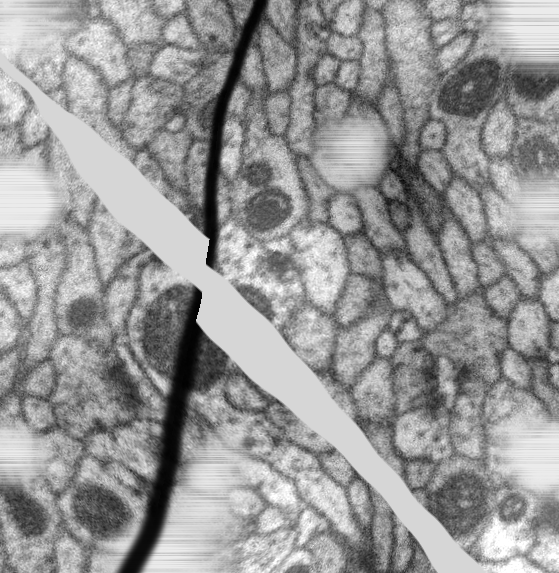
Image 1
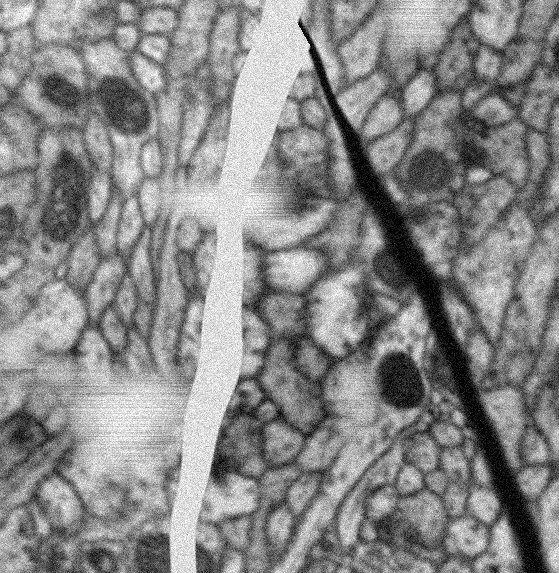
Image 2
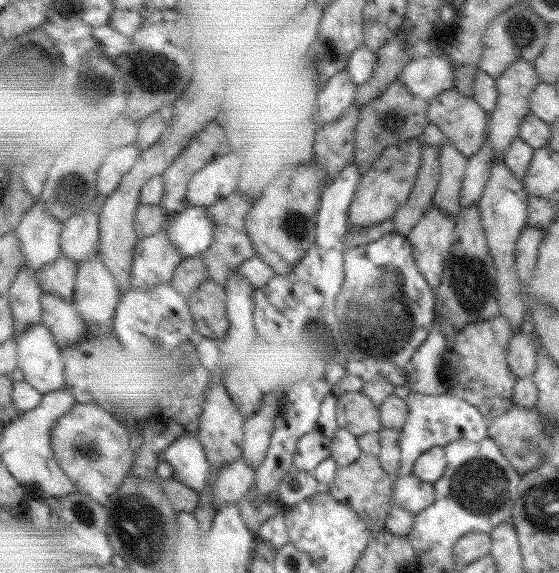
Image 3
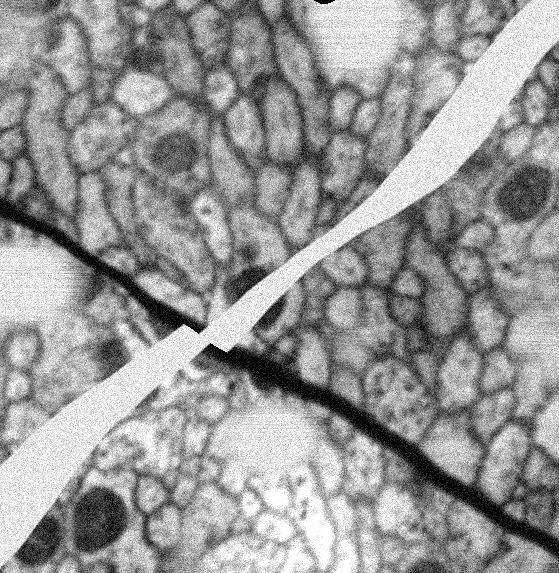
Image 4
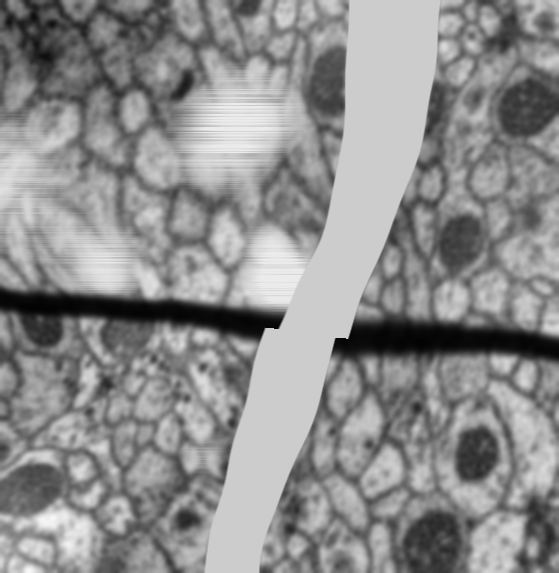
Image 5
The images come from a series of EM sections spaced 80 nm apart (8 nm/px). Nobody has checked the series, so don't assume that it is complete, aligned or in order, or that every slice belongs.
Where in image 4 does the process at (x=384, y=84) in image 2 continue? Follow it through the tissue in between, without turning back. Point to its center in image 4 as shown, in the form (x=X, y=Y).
(x=284, y=128)

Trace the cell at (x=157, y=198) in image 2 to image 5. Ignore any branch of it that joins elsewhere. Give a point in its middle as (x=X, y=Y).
(x=425, y=225)

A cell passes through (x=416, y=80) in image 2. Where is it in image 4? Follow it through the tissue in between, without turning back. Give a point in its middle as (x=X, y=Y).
(x=221, y=91)

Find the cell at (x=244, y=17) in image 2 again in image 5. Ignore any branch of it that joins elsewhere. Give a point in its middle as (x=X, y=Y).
(x=286, y=11)

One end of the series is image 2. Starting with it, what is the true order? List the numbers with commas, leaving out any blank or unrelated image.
2, 1, 4, 3, 5

